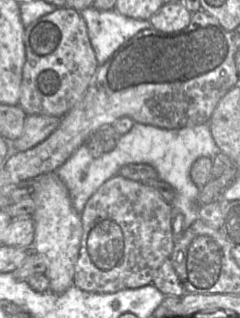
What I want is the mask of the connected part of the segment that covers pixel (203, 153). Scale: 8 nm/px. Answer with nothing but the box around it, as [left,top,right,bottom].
[55,122,220,232]

